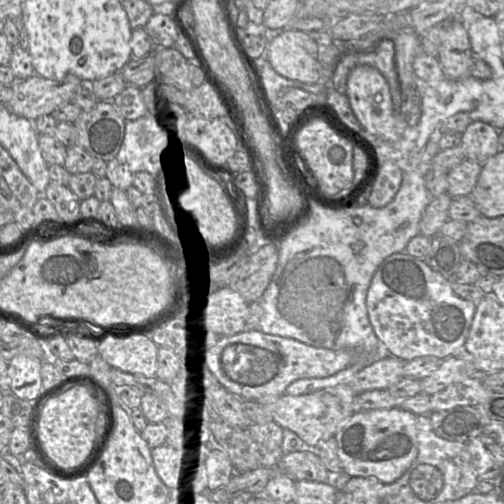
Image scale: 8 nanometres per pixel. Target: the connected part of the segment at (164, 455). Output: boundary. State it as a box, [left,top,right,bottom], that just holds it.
[151,444,195,488]

